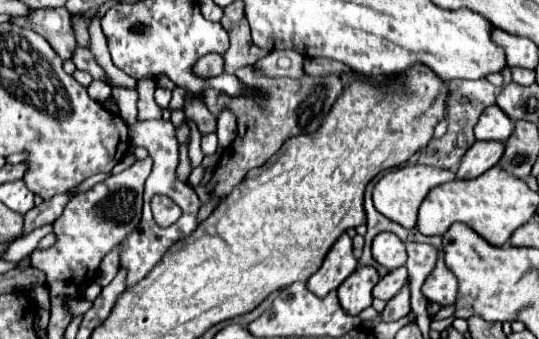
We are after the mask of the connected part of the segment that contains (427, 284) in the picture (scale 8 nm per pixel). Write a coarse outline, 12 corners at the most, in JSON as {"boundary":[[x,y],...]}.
{"boundary":[[442,263],[422,285],[428,301],[454,303],[458,281]]}

